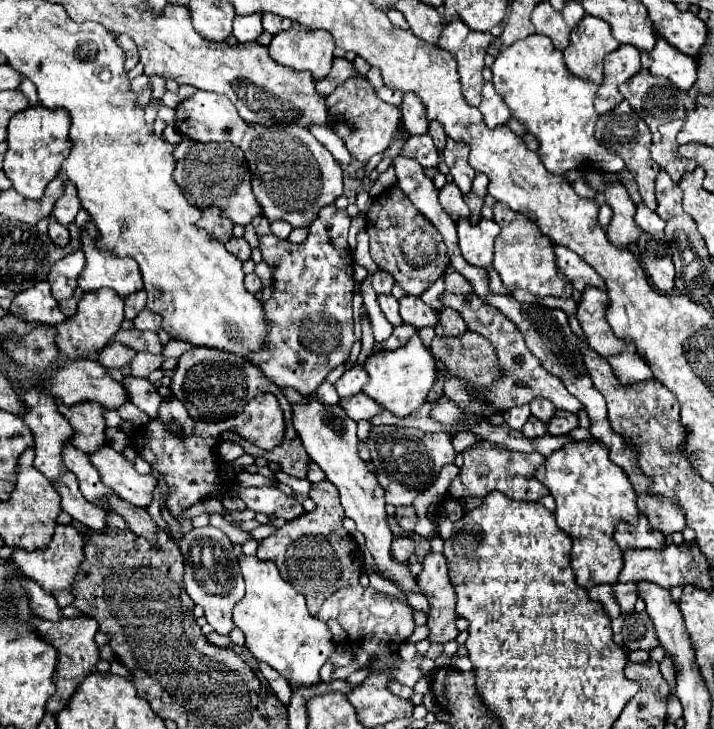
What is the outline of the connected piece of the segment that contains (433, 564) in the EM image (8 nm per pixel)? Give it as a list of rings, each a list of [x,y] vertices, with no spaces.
[[[429,553],[423,559],[423,571],[417,577],[423,595],[429,601],[429,641],[447,643],[457,637],[457,613],[455,613],[455,589],[449,581],[447,561],[443,553]]]

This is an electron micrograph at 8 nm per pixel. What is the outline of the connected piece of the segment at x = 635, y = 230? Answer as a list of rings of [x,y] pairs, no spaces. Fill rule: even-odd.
[[[591,171],[585,175],[585,179],[593,185],[593,189],[601,191],[607,199],[607,205],[613,209],[613,221],[611,225],[607,227],[607,237],[613,245],[625,249],[627,245],[635,243],[643,229],[635,223],[635,203],[631,201],[627,189],[621,185],[621,183],[615,183],[615,185],[609,185],[605,187],[603,185],[603,175],[597,173],[597,171]]]

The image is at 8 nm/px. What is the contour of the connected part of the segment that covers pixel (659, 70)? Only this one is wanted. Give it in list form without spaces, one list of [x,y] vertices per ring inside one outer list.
[[[661,35],[657,37],[655,47],[649,51],[651,67],[649,71],[659,77],[667,77],[677,89],[689,91],[697,79],[697,61],[679,49],[673,49]]]

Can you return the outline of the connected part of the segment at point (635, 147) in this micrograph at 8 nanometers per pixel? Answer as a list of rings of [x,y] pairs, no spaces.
[[[627,101],[619,103],[613,111],[605,113],[599,117],[597,121],[597,131],[595,131],[595,137],[597,141],[611,149],[613,153],[617,153],[625,163],[627,163],[627,169],[633,173],[637,185],[639,185],[639,193],[643,197],[643,203],[655,211],[657,209],[657,201],[655,201],[655,177],[657,173],[661,171],[661,167],[651,159],[649,155],[649,145],[651,145],[651,131],[649,127],[645,125],[645,121],[629,107]]]

